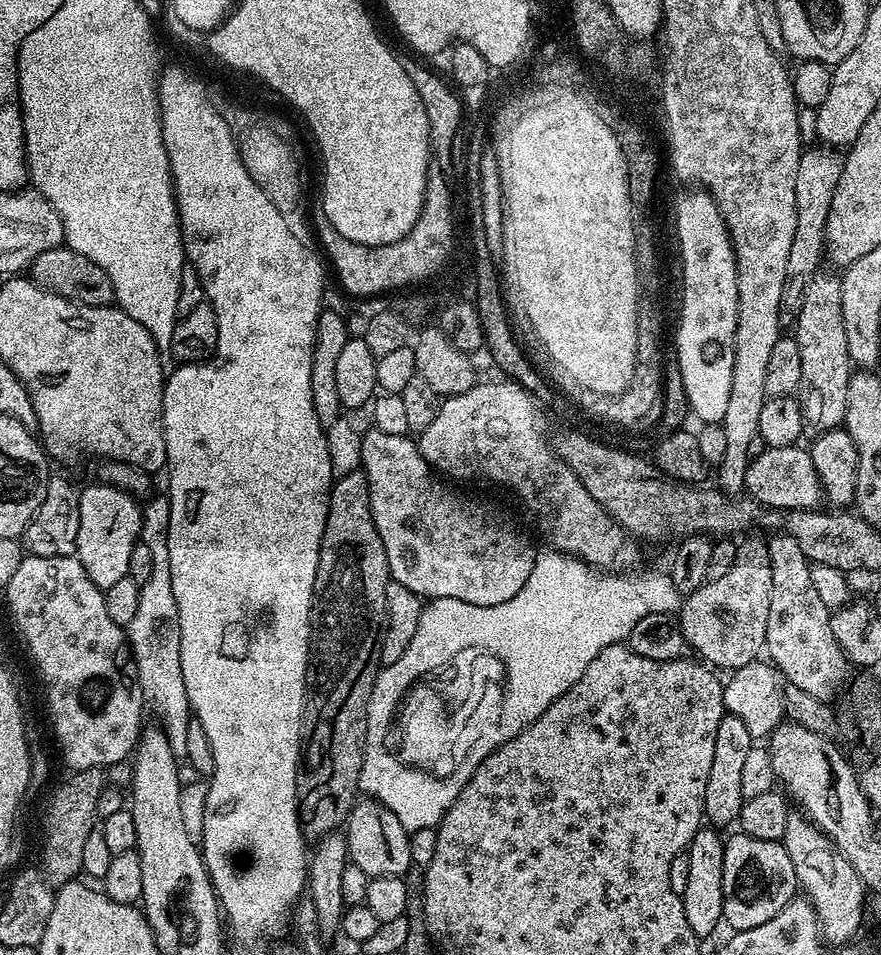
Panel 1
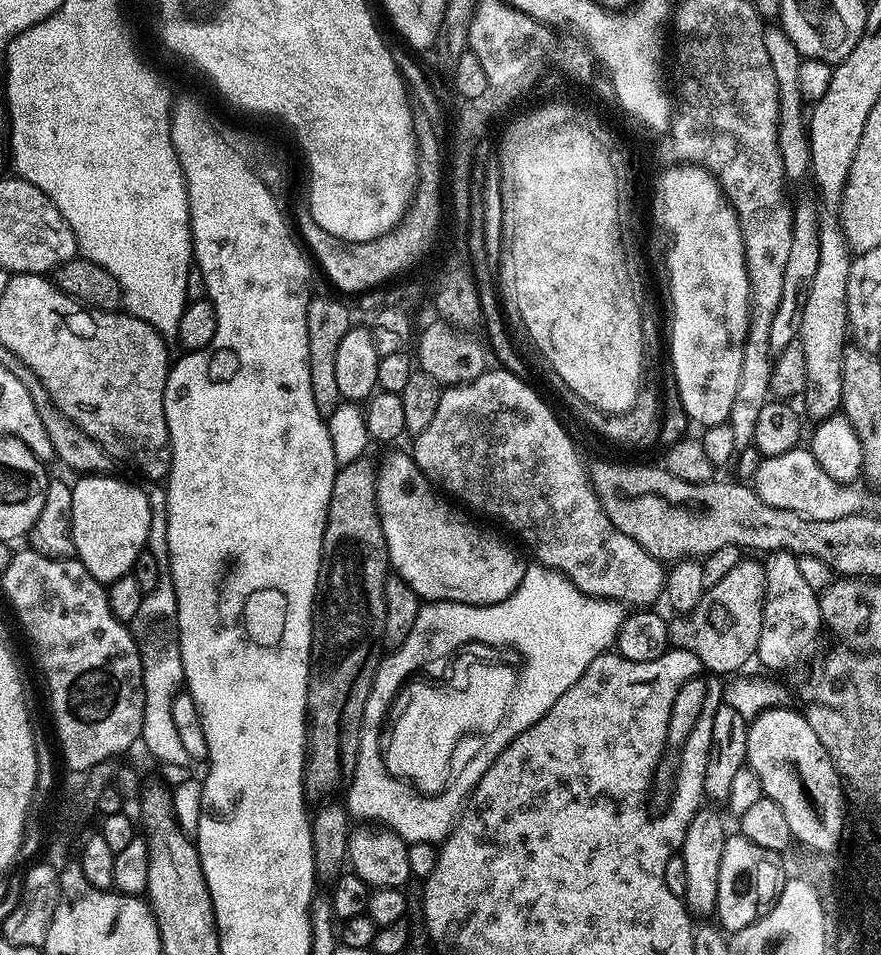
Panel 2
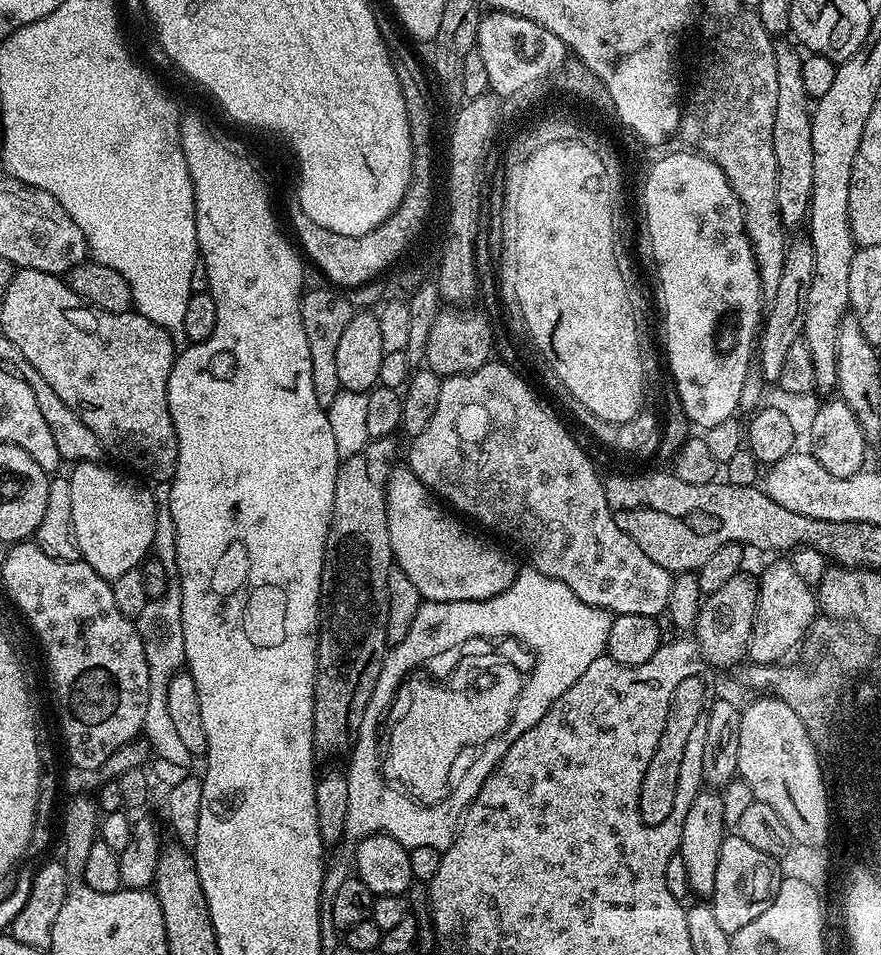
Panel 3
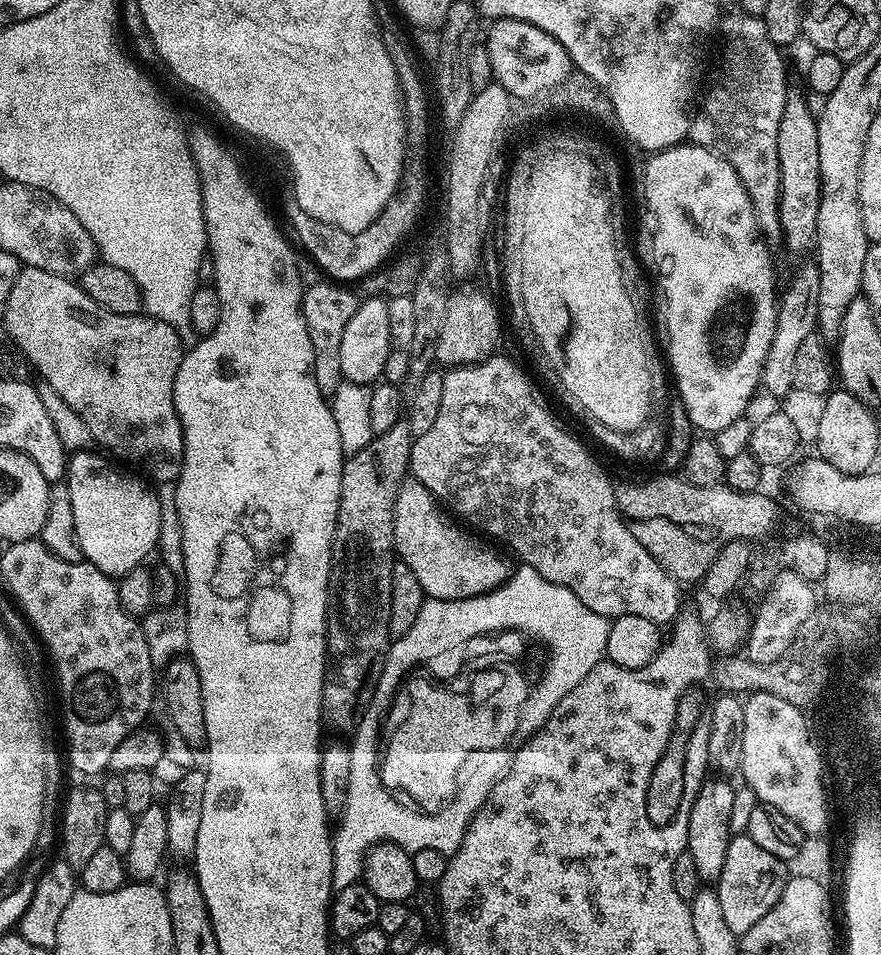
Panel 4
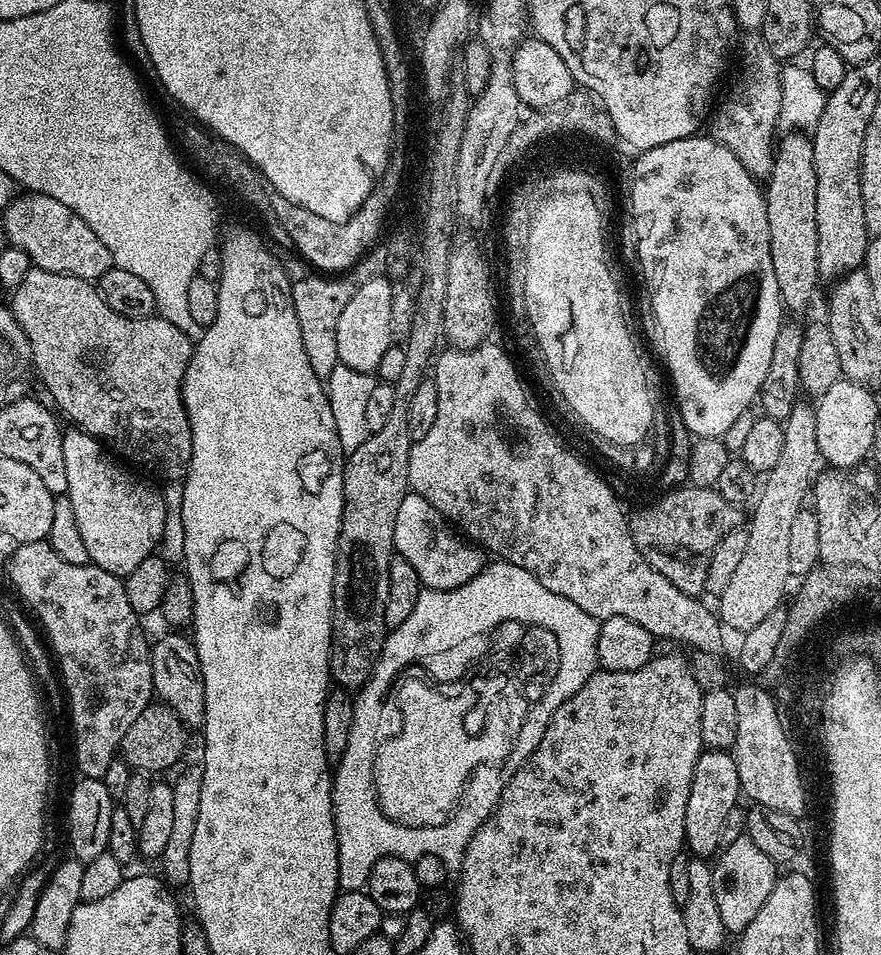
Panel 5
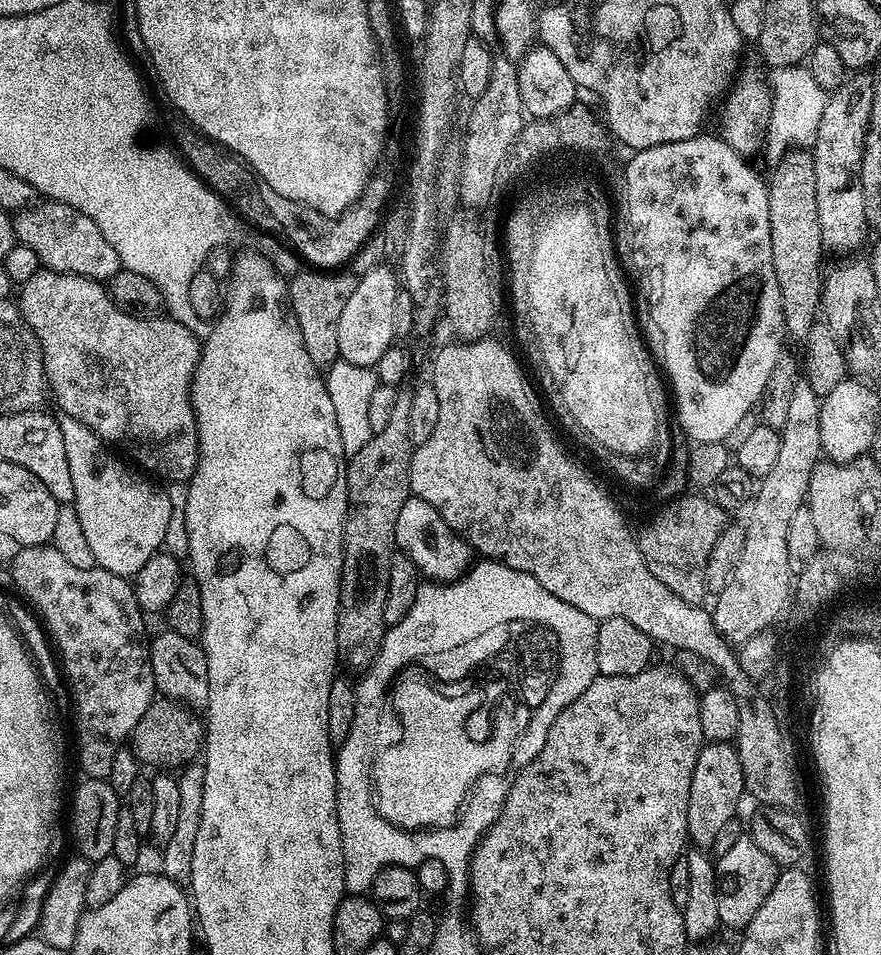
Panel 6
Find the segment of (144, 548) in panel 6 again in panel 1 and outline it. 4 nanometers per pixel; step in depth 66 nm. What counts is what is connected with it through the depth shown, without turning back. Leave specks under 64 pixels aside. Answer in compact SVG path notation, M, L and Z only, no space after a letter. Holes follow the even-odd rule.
M93 484L93 488L80 492L80 517L74 555L80 559L90 582L103 590L129 575L132 551L138 548L140 539L142 508L135 496L128 496L110 484Z

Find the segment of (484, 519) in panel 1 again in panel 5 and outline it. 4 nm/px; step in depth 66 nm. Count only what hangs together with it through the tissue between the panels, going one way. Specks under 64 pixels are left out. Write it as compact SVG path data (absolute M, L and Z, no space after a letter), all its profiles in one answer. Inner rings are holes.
M411 490L402 498L402 506L398 506L394 552L414 566L424 588L434 590L454 590L470 582L470 578L477 576L486 563L485 553L479 547L457 534L437 508Z

